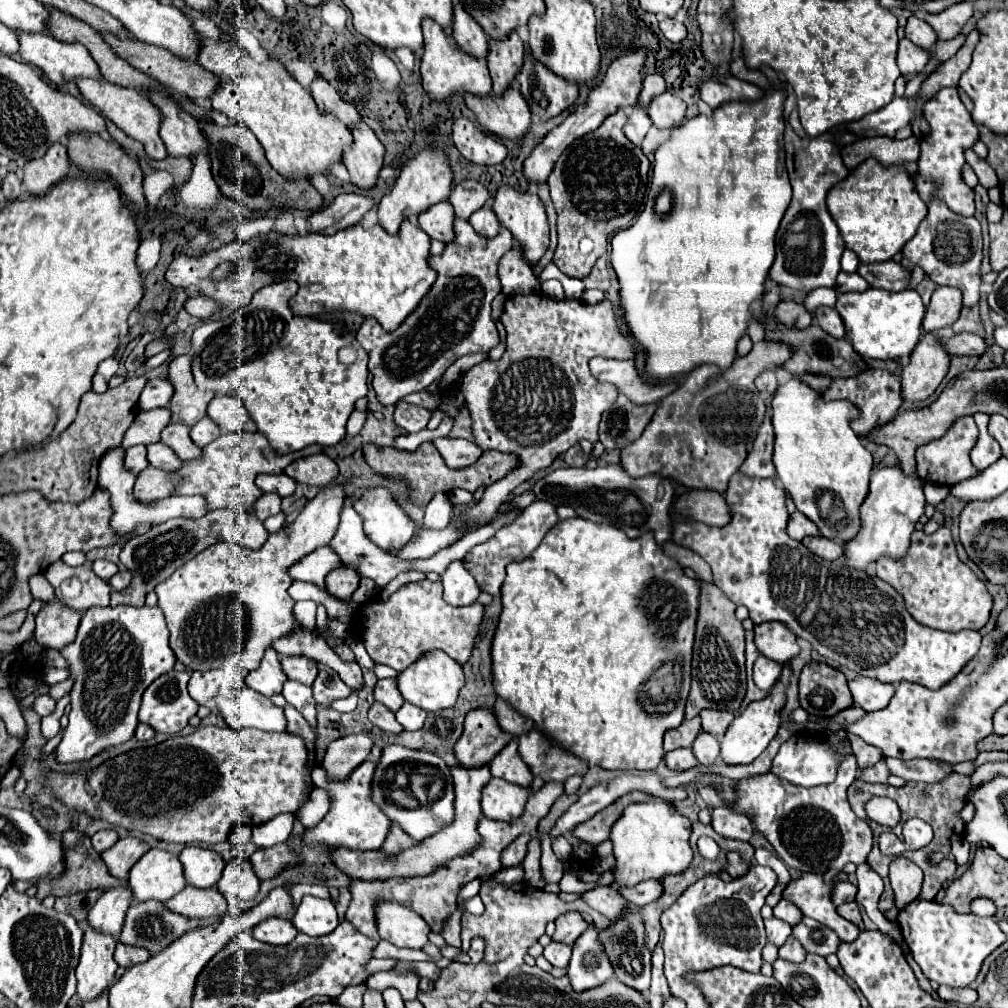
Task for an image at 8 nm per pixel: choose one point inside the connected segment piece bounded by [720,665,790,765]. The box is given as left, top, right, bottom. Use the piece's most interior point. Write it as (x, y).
(750, 733)

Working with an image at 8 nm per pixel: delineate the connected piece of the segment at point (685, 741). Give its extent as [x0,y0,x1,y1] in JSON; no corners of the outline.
[664,717,702,753]

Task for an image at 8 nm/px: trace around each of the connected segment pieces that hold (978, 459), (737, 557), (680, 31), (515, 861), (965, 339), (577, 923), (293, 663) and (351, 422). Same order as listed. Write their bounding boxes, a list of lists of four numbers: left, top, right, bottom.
[[970,415,1002,471],[672,473,982,689],[660,19,686,43],[502,835,532,867],[942,333,988,357],[552,911,588,945],[282,657,318,685],[345,410,367,440]]

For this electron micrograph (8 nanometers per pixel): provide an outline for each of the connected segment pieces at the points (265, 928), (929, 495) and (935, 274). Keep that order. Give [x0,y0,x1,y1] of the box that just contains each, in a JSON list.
[[254,917,298,945],[924,483,950,507],[902,199,982,307]]

